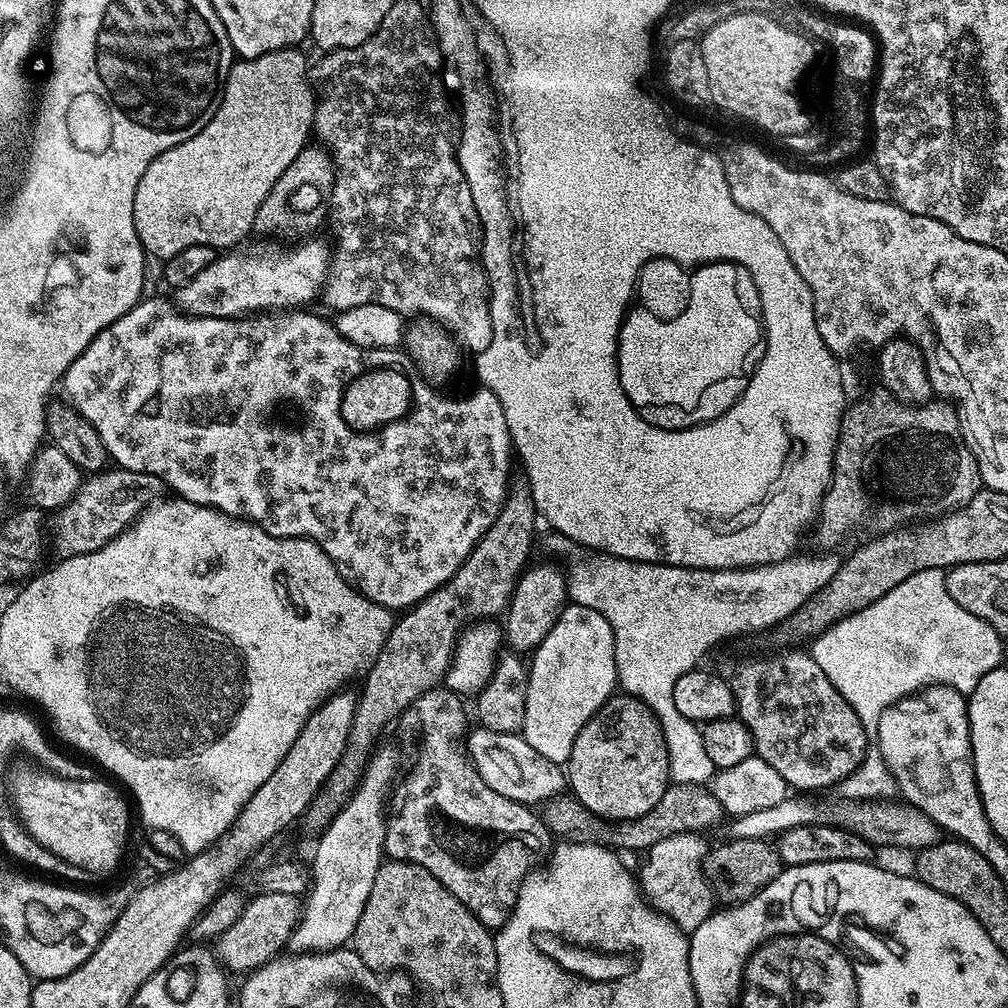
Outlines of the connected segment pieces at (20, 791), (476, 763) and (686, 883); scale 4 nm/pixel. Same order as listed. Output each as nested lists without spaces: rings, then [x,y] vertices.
[[[20,768],[12,776],[10,804],[14,815],[26,831],[51,854],[82,869],[87,874],[112,872],[124,856],[128,844],[128,804],[120,797],[119,787],[111,788],[101,778],[92,780],[72,780],[56,775],[55,772],[40,768]]]
[[[479,726],[473,728],[473,732],[469,731],[466,736],[466,756],[490,790],[529,806],[539,805],[565,791],[566,776],[561,765],[550,762],[550,758],[542,758],[542,754],[538,754],[538,750],[534,750],[534,746],[530,746],[523,735],[495,732]]]
[[[678,833],[656,842],[646,853],[640,872],[638,871],[638,883],[641,895],[648,901],[649,907],[655,909],[673,921],[686,934],[691,934],[694,929],[712,916],[716,908],[716,899],[709,884],[704,880],[703,860],[708,849],[707,842],[702,840],[699,833]]]

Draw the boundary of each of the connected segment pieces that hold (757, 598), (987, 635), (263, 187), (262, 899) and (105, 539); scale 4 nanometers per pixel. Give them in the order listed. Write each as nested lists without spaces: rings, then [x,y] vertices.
[[[592,554],[589,560],[584,560],[581,564],[576,564],[567,571],[568,578],[568,594],[571,603],[578,606],[590,606],[590,610],[598,610],[598,614],[602,614],[602,618],[606,618],[606,622],[610,622],[610,626],[614,630],[614,638],[616,639],[616,678],[619,687],[623,689],[627,695],[643,702],[649,710],[658,718],[660,729],[664,735],[666,742],[666,750],[668,751],[668,774],[671,783],[688,783],[707,785],[711,781],[714,773],[717,771],[714,762],[710,762],[710,757],[706,754],[706,745],[702,742],[702,734],[700,733],[701,725],[695,720],[686,718],[686,714],[681,714],[678,706],[674,706],[674,682],[678,682],[678,678],[682,678],[682,674],[693,671],[697,667],[696,664],[715,644],[720,644],[723,640],[728,640],[731,636],[740,636],[743,632],[760,632],[763,628],[772,628],[775,624],[783,622],[787,616],[795,617],[800,609],[816,595],[824,589],[826,584],[830,582],[830,578],[834,578],[834,574],[840,568],[841,561],[835,560],[835,555],[822,554],[824,556],[800,556],[801,554],[793,554],[787,560],[780,560],[777,564],[759,564],[756,568],[683,568],[682,566],[670,566],[669,564],[651,564],[650,562],[642,562],[641,560],[620,560],[616,556],[607,554]]]
[[[941,569],[922,570],[918,574],[906,578],[906,582],[894,586],[894,590],[890,590],[888,594],[878,598],[873,604],[857,612],[851,612],[848,616],[843,616],[842,619],[830,624],[815,637],[817,640],[813,642],[812,648],[810,647],[810,655],[814,658],[814,662],[818,662],[818,666],[822,666],[822,674],[826,674],[826,678],[830,678],[830,682],[834,682],[834,690],[838,690],[838,694],[842,694],[842,698],[846,698],[846,702],[854,710],[854,714],[858,714],[858,718],[865,726],[875,725],[877,718],[890,705],[905,700],[907,696],[915,696],[917,692],[933,688],[938,684],[965,694],[970,693],[974,690],[974,686],[978,686],[978,682],[982,682],[982,678],[986,674],[990,674],[990,670],[1001,667],[1003,660],[1000,659],[1004,656],[1005,641],[996,633],[994,626],[990,626],[982,618],[970,614],[970,610],[962,610],[962,606],[958,606],[958,602],[954,602],[954,598],[950,596],[950,590],[947,589],[946,580],[947,575]]]
[[[293,46],[267,52],[252,60],[237,59],[232,69],[223,77],[222,95],[219,97],[216,111],[213,112],[210,122],[206,122],[206,126],[202,126],[202,130],[198,130],[194,138],[186,138],[186,142],[158,154],[154,162],[146,166],[146,174],[142,174],[142,182],[138,182],[138,190],[134,190],[134,230],[138,230],[140,244],[149,257],[157,256],[157,261],[163,262],[169,260],[174,254],[182,254],[186,246],[210,246],[217,250],[232,250],[243,245],[251,237],[248,235],[251,234],[252,228],[257,227],[258,206],[266,202],[266,194],[274,190],[274,182],[282,178],[286,166],[290,166],[290,162],[298,158],[300,151],[309,143],[308,135],[311,137],[314,132],[318,96],[314,91],[313,81],[310,79],[310,60],[308,64],[307,58],[299,52],[300,50],[299,47]]]
[[[270,893],[253,895],[245,903],[238,922],[234,922],[228,930],[220,935],[220,939],[215,941],[214,948],[217,952],[215,955],[229,973],[251,974],[268,961],[275,960],[289,947],[292,930],[296,926],[297,919],[297,897],[290,894]]]
[[[112,466],[89,475],[81,483],[72,501],[59,509],[56,536],[60,539],[61,550],[68,556],[81,556],[102,550],[102,546],[109,544],[115,536],[140,520],[153,504],[165,499],[165,496],[165,482],[154,474]]]

